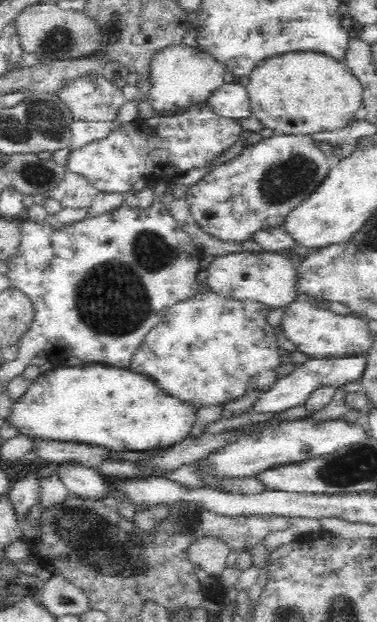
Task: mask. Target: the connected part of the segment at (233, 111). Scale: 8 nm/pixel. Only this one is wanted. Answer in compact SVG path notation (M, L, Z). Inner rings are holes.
M236 80L223 84L205 103L209 103L215 113L225 118L243 120L252 116L246 88Z

